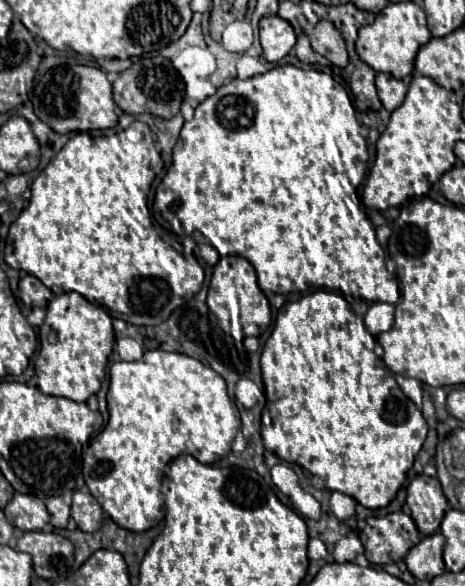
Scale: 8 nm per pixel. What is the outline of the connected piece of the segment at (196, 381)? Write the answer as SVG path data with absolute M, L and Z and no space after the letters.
M148 350L136 362L114 362L108 378L108 424L96 438L92 438L84 456L82 474L92 496L118 526L132 532L144 532L164 518L164 496L160 486L168 462L180 454L192 454L204 464L218 462L230 452L232 440L240 428L240 416L226 392L222 376L200 360L180 352Z

